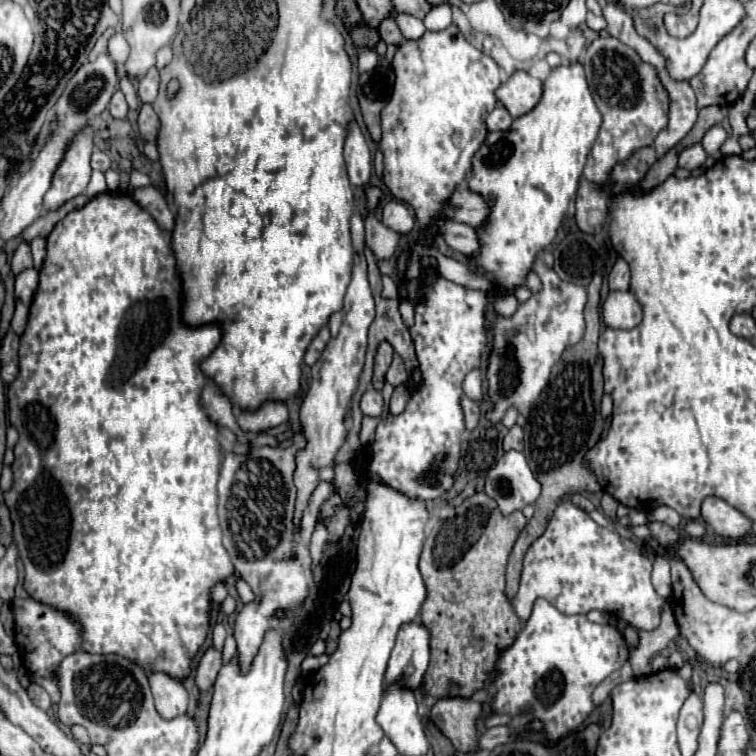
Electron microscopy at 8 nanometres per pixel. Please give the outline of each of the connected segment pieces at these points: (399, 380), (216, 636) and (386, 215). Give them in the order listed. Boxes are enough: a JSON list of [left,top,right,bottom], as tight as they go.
[[387,356,409,386],[213,624,227,650],[383,200,415,234]]

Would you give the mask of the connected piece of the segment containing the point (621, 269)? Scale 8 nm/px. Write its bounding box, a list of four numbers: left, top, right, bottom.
[607,258,629,290]

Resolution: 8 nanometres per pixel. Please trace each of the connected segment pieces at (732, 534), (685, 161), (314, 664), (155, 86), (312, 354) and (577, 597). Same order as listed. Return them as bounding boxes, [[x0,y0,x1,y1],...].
[[701,496,751,538],[679,144,707,170],[303,654,329,674],[137,68,159,102],[305,326,329,366],[513,502,661,630]]

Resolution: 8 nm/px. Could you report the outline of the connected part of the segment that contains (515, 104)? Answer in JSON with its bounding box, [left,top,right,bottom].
[497,72,543,118]

